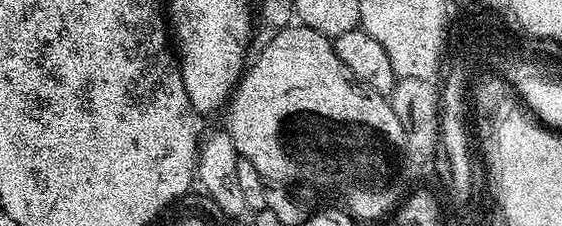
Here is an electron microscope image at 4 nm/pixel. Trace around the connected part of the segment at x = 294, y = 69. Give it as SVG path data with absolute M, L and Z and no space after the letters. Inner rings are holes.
M301 25L281 28L271 35L274 36L263 45L262 52L255 59L253 56L252 62L243 70L242 78L230 96L224 123L239 156L252 161L263 179L274 185L286 185L286 167L290 167L290 163L282 159L282 151L278 151L278 143L274 143L274 127L278 127L278 119L282 119L286 111L298 111L298 107L306 107L306 111L322 111L322 115L334 115L334 119L362 119L362 123L374 123L374 127L382 127L382 131L386 131L386 135L390 135L394 143L398 143L398 139L406 139L404 125L400 125L396 113L392 113L389 98L365 87L354 76L352 69L348 69L348 65L344 65L344 61L336 57L331 36Z

